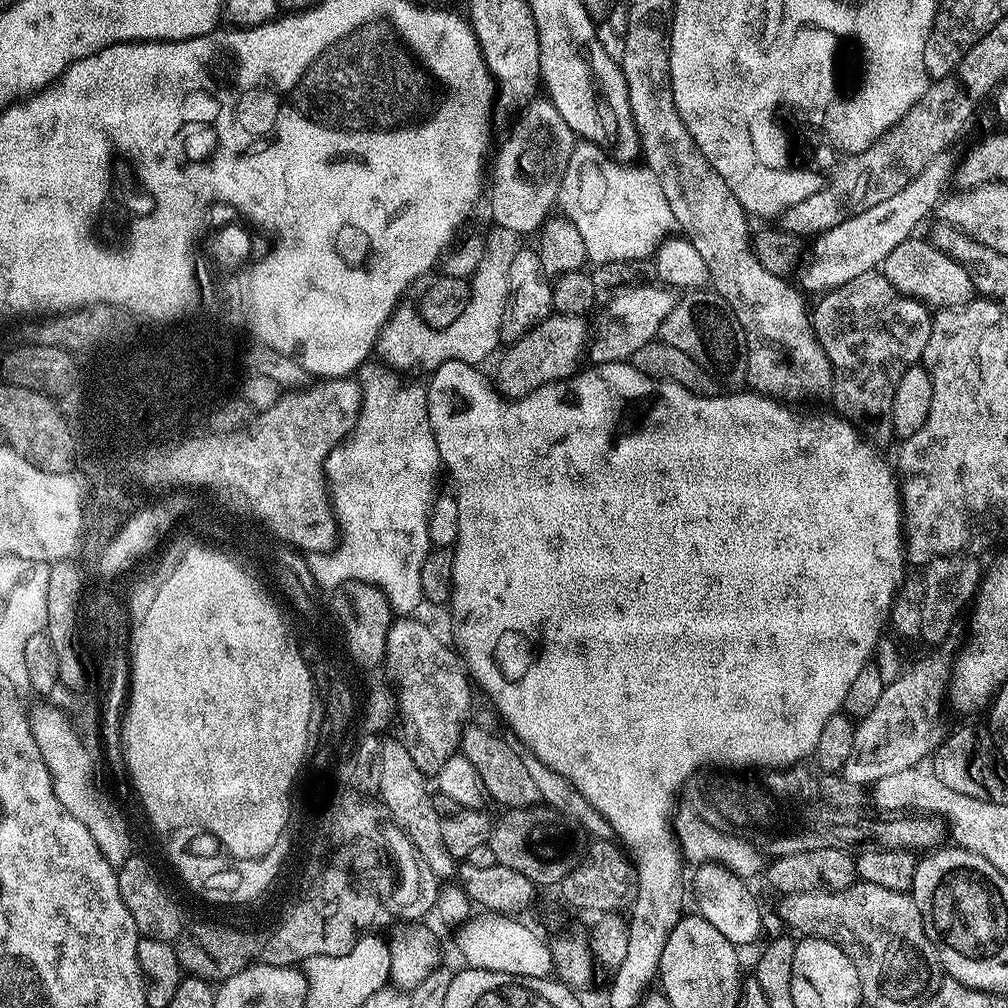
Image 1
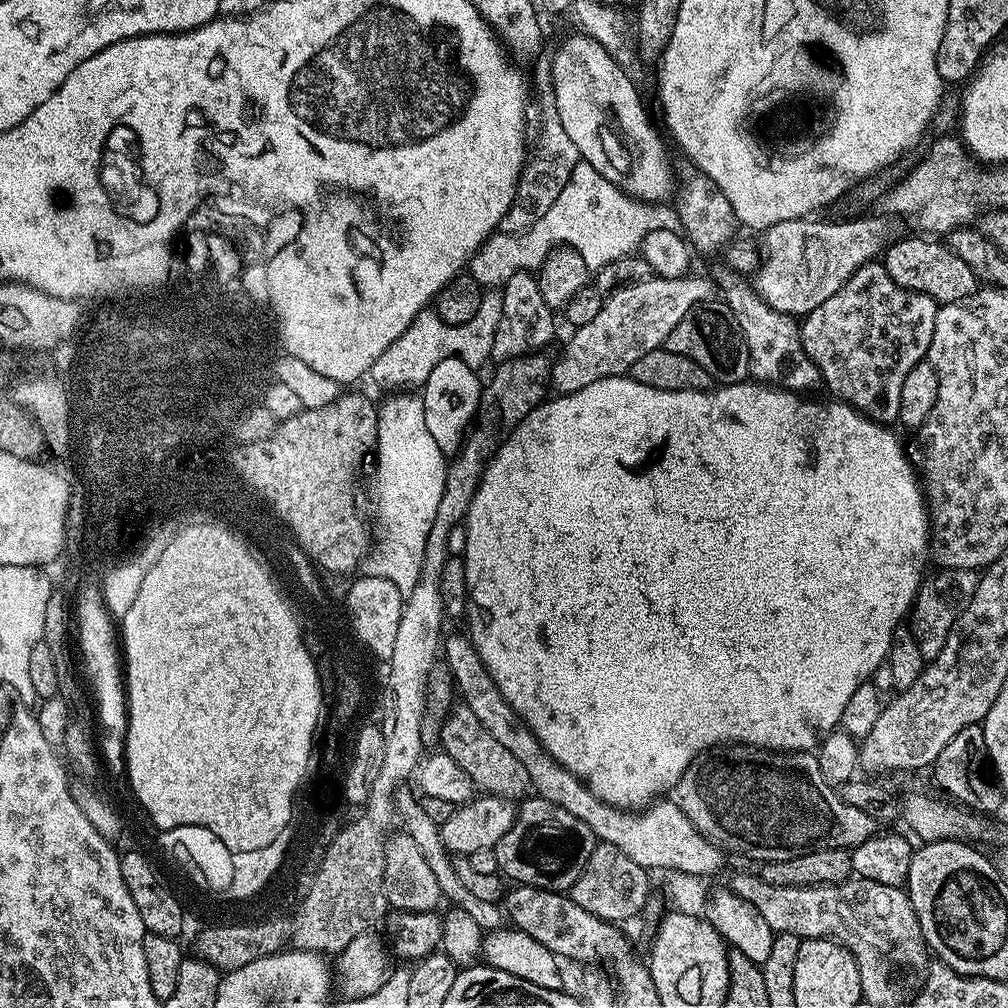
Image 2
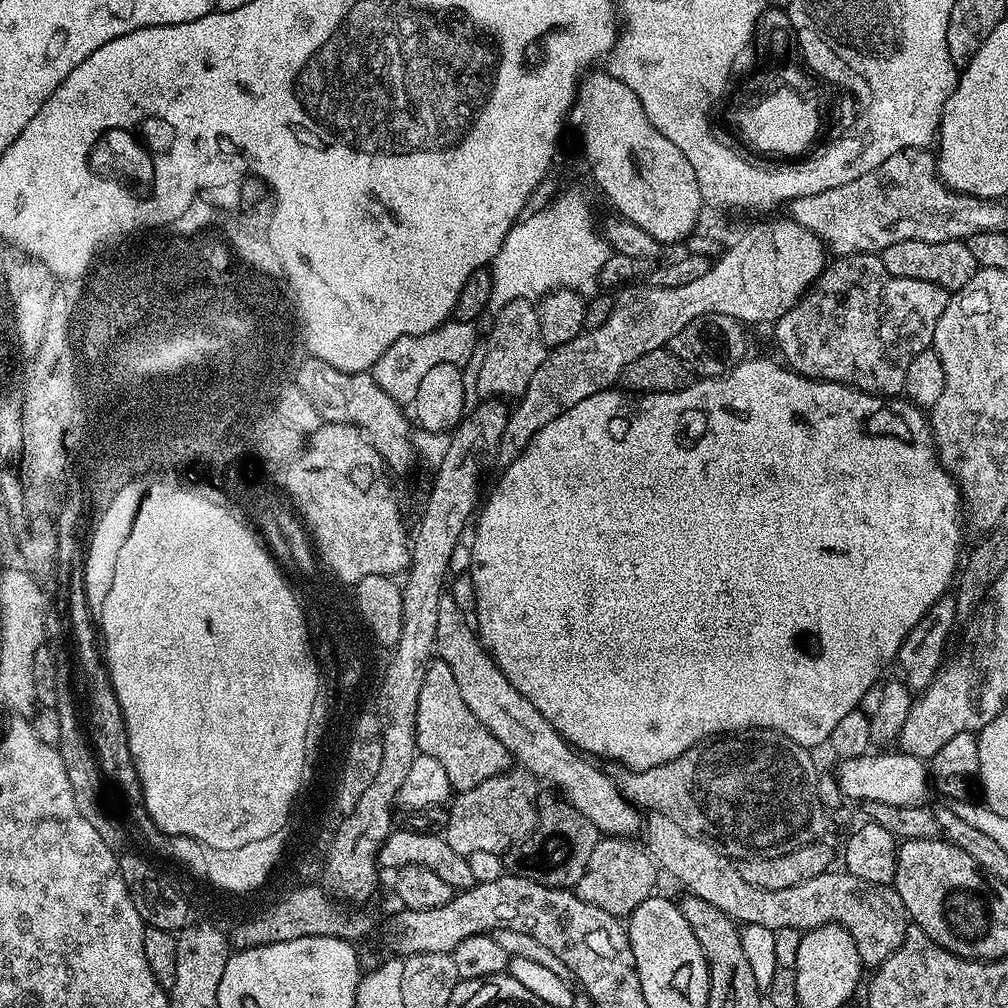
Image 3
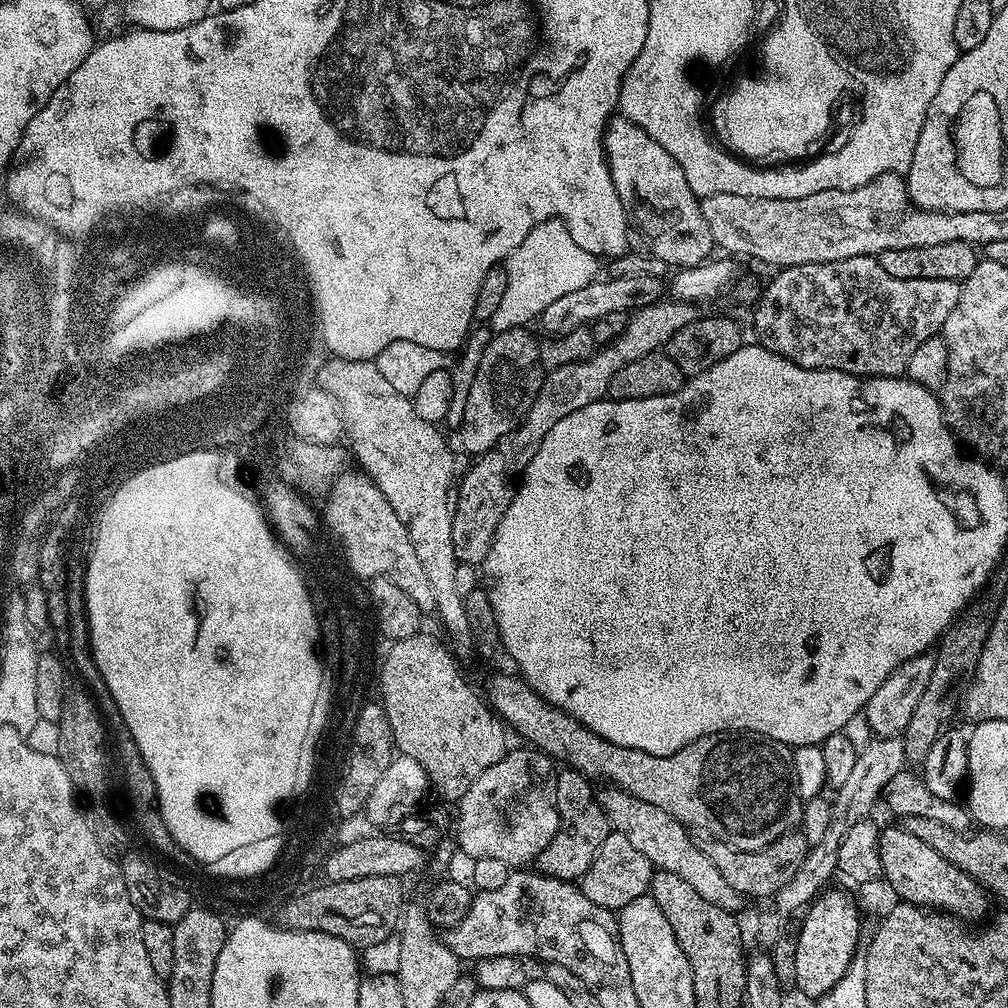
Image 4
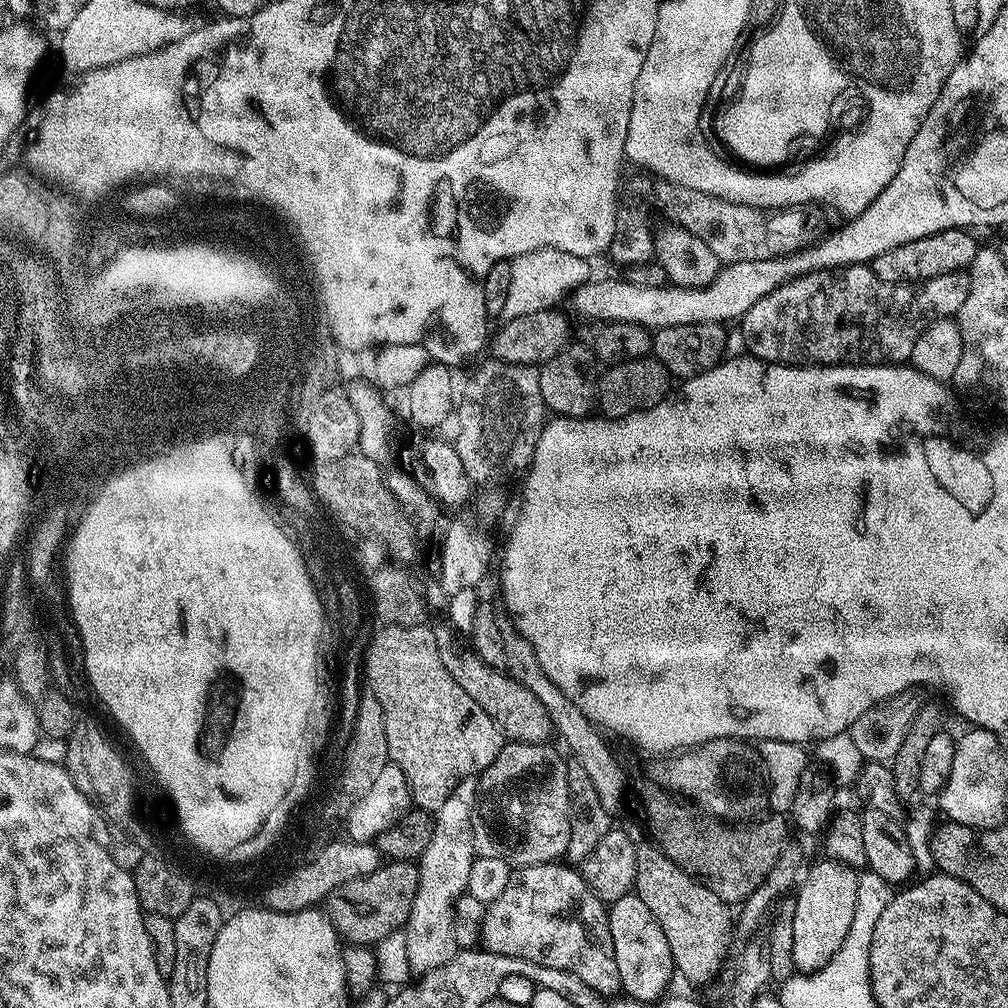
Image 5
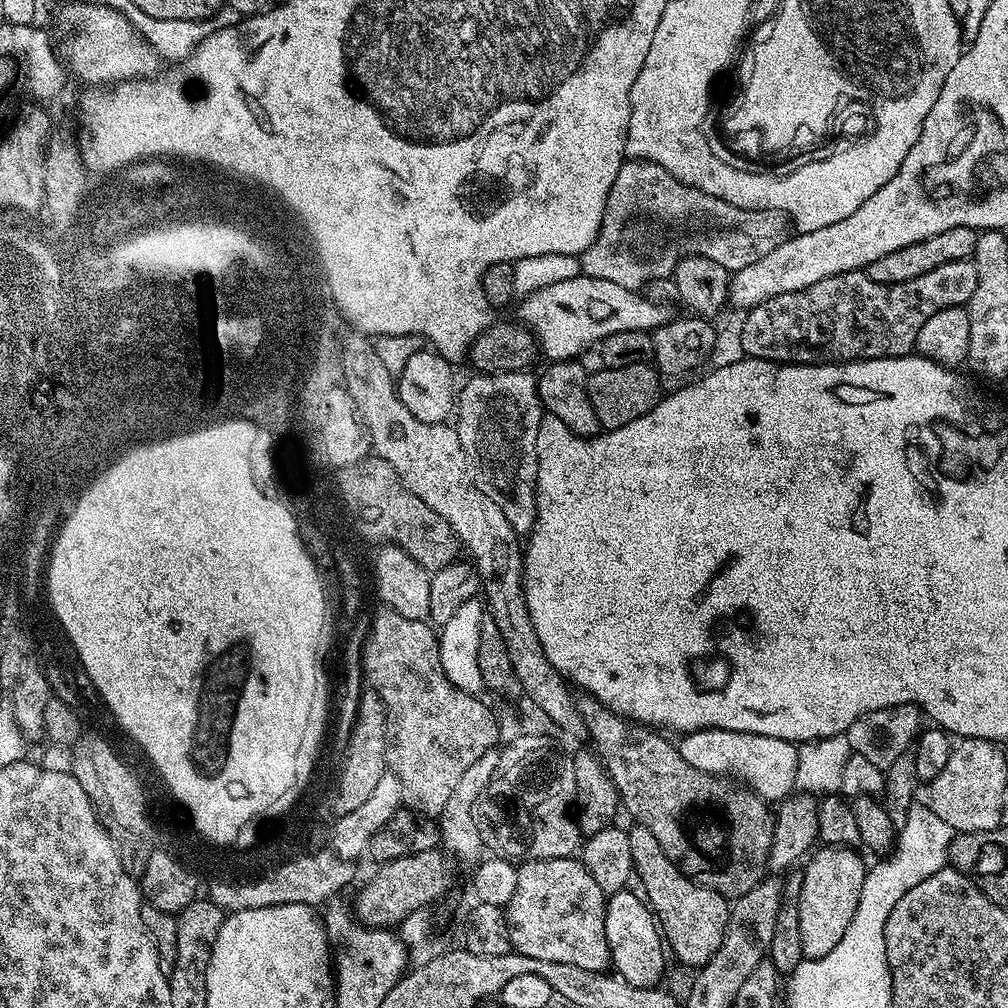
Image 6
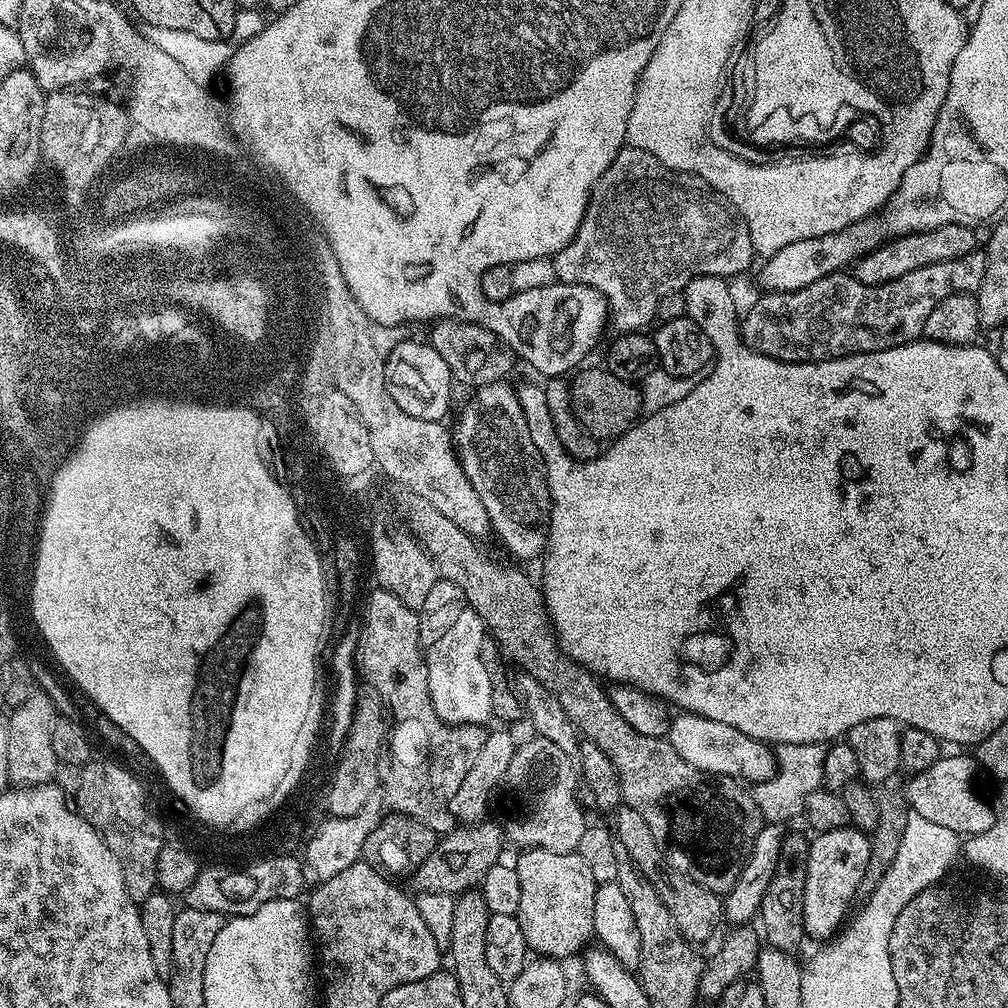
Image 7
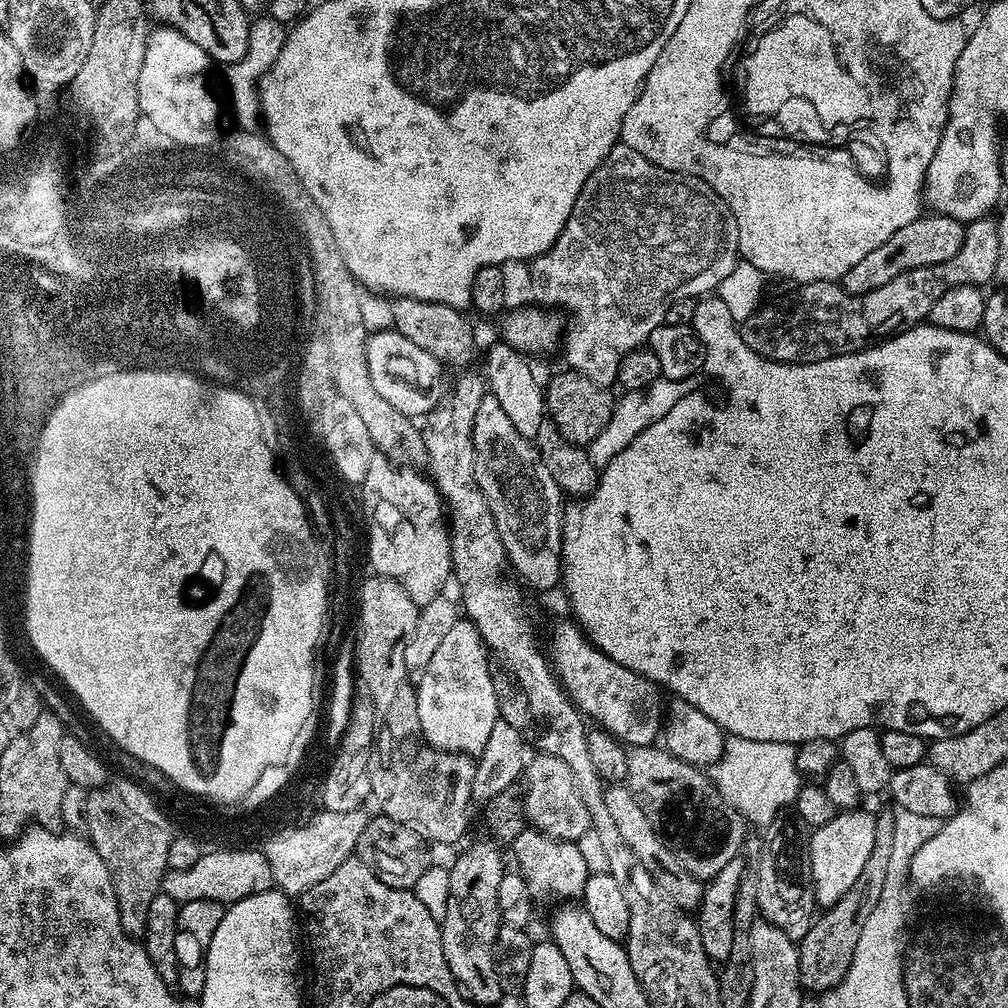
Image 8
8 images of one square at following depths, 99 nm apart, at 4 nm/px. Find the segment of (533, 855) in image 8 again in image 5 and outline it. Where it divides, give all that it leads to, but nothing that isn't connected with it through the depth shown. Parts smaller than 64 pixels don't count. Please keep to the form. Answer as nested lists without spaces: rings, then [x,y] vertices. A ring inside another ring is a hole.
[[[564,862],[525,864],[513,871],[510,882],[506,882],[506,890],[502,890],[502,895],[494,898],[494,902],[485,907],[484,921],[478,930],[478,940],[484,943],[481,945],[487,951],[494,954],[526,958],[542,966],[570,970],[578,974],[578,978],[582,978],[582,982],[586,982],[586,986],[594,989],[601,998],[609,998],[608,996],[612,995],[615,997],[621,991],[620,975],[608,914],[609,909],[605,901],[596,897],[594,890],[590,890],[583,875],[575,867]]]

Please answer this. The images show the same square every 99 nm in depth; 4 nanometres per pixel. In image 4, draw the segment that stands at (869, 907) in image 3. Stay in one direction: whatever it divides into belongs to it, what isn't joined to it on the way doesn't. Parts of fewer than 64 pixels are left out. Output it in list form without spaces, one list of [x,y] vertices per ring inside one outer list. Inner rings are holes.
[[[611,786],[601,788],[604,789],[599,789],[598,799],[608,815],[609,825],[615,831],[626,834],[627,840],[641,854],[646,854],[646,858],[650,858],[653,869],[678,874],[678,878],[690,882],[690,886],[694,886],[694,890],[698,890],[698,894],[702,894],[706,902],[714,902],[714,906],[722,906],[733,914],[739,913],[739,908],[746,904],[745,897],[735,892],[726,882],[726,878],[718,874],[718,870],[708,859],[705,849],[703,847],[700,849],[688,837],[691,836],[689,829],[674,818],[670,818],[666,810],[658,810],[658,806],[650,806],[650,802],[642,802],[642,798],[634,798],[620,788]]]

